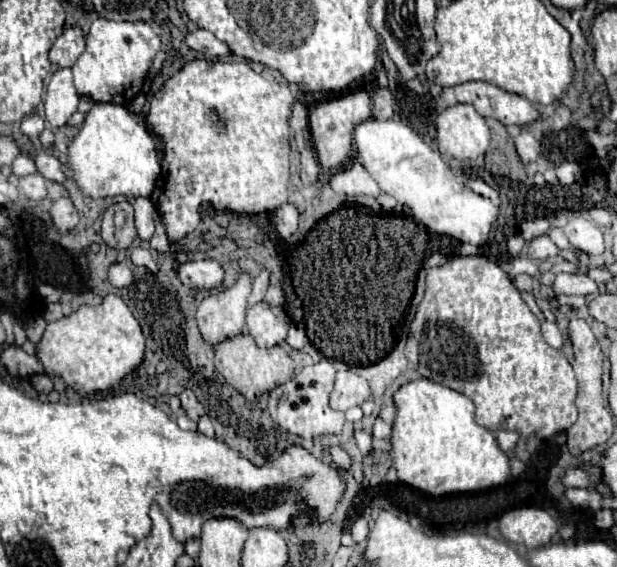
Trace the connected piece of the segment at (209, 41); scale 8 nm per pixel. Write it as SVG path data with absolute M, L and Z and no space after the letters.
M209 30L189 32L187 38L185 38L185 42L187 42L193 50L197 50L197 52L201 52L201 54L205 54L205 56L211 56L211 58L231 56L229 46L227 46L225 42L217 40L217 38L213 36L213 32L209 32Z

